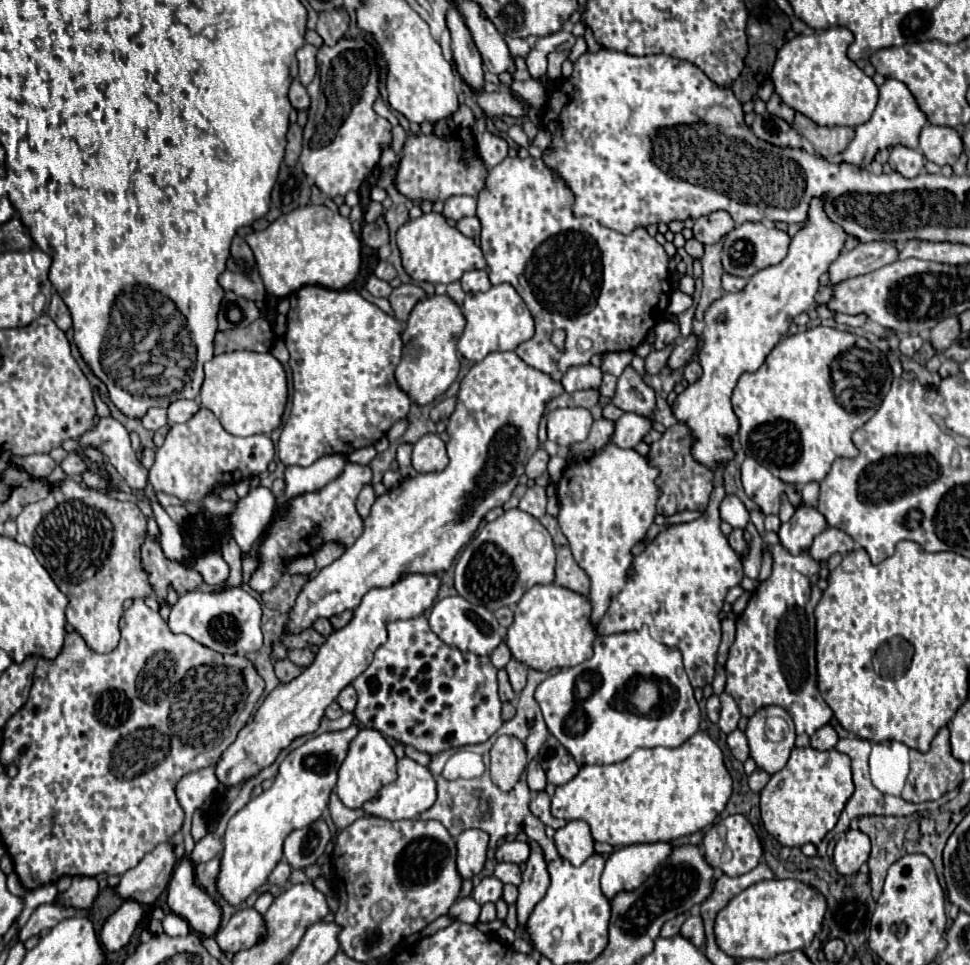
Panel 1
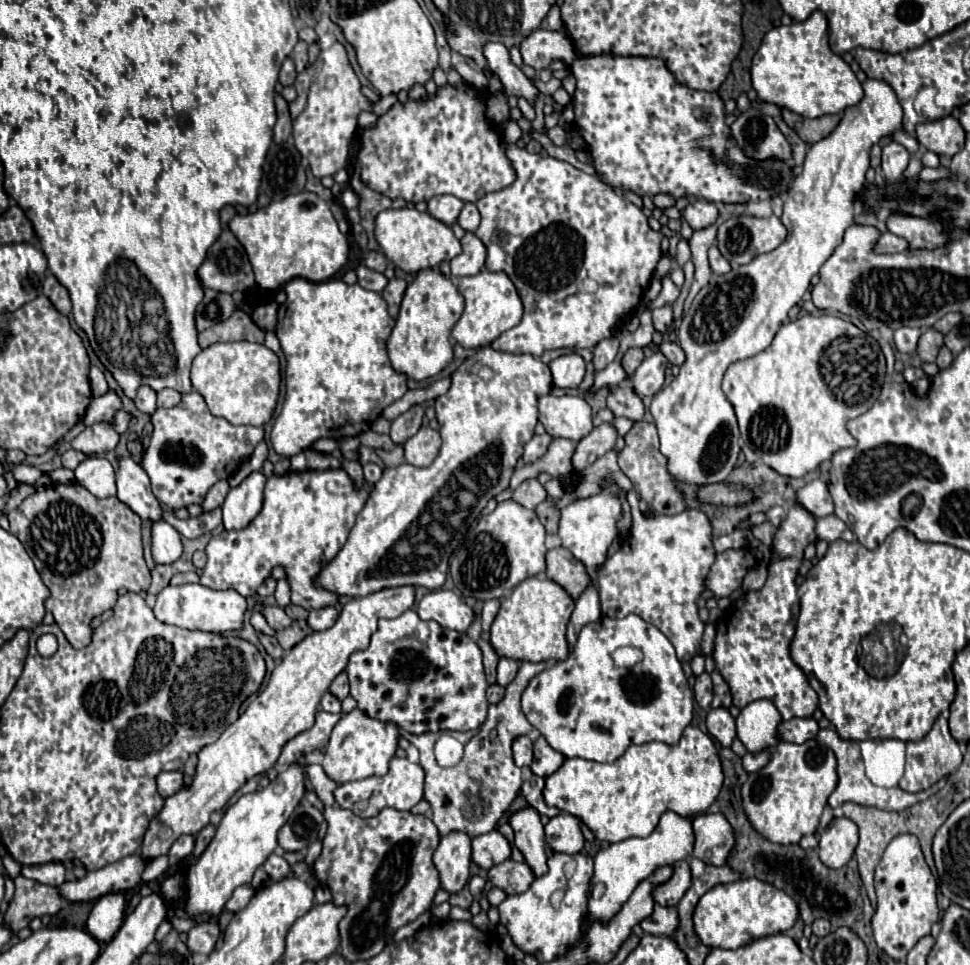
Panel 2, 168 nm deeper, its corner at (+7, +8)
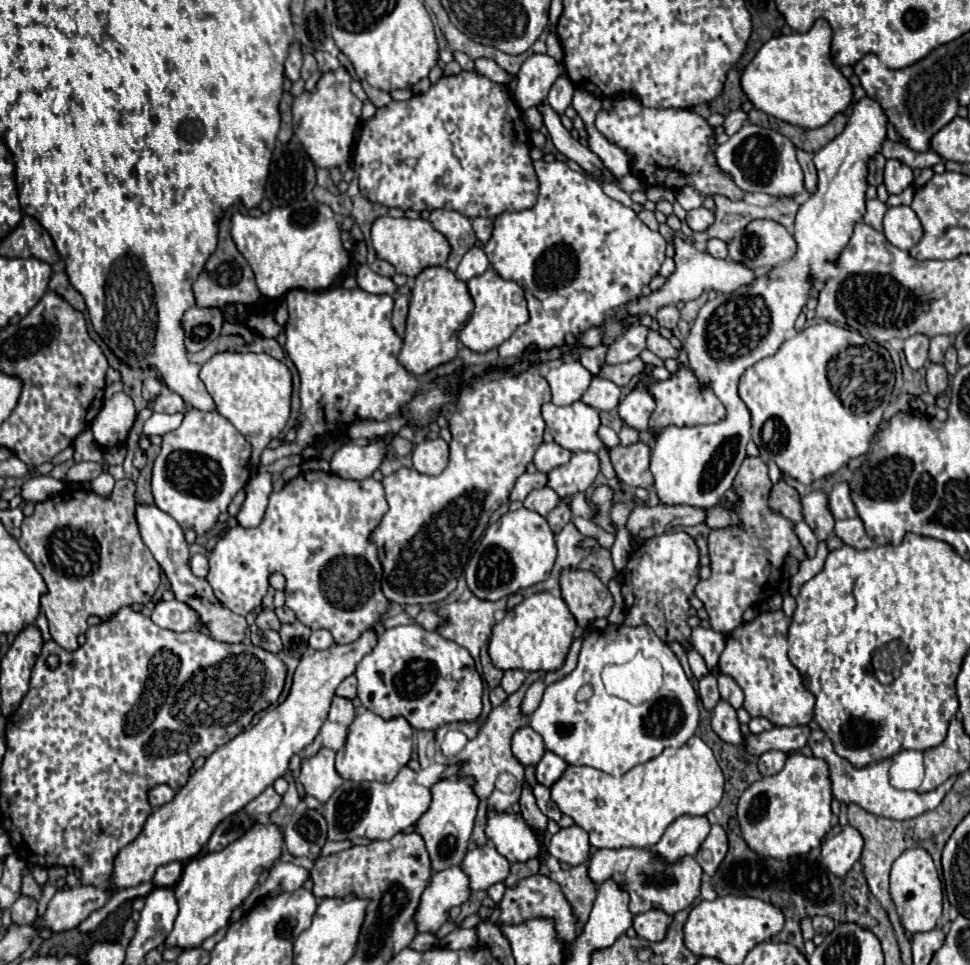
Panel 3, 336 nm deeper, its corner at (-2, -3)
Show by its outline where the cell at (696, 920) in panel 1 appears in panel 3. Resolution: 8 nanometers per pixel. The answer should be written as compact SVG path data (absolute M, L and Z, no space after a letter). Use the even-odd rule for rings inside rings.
M649 910L643 914L637 914L633 918L633 928L637 936L649 940L649 942L661 942L665 938L665 932L669 930L669 924L673 918L661 910Z

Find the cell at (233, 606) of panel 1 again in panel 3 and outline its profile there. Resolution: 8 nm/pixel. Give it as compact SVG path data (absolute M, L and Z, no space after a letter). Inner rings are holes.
M169 600L169 602L159 602L153 608L151 620L159 626L159 628L167 628L173 632L197 632L197 630L205 630L207 624L201 622L201 616L197 616L197 612L193 612L193 608L189 608L189 604L179 602L179 600Z

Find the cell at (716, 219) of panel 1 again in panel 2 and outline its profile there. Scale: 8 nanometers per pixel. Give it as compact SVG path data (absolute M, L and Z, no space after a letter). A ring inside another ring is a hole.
M696 199L696 201L688 203L688 207L684 209L684 217L688 219L688 225L692 229L704 229L704 227L712 225L712 221L716 221L718 207L712 201Z

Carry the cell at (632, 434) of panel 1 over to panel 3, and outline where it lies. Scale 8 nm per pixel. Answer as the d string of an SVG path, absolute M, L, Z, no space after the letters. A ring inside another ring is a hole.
M573 452L571 460L549 472L549 488L559 496L585 492L599 474L599 458L593 452Z

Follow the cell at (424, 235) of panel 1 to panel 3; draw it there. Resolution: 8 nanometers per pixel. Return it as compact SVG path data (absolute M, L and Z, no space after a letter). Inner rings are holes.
M381 216L373 222L371 240L381 260L387 260L389 264L395 266L399 274L405 274L411 278L419 276L429 266L445 266L449 252L451 252L449 240L445 240L445 236L441 236L441 232L437 232L433 224L423 218L409 220L409 218Z

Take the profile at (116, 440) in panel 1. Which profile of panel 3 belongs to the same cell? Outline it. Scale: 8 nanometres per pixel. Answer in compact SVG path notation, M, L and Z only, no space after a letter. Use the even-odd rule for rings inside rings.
M137 504L135 506L135 520L139 524L139 532L143 542L147 544L147 548L151 550L151 554L155 556L155 560L161 564L161 570L167 574L167 580L171 584L171 590L175 592L175 598L189 604L193 610L199 612L201 620L207 622L209 626L209 634L219 640L219 642L241 642L245 638L245 630L247 630L247 622L243 616L233 614L231 610L227 610L215 596L211 586L207 584L207 580L193 576L191 568L189 568L189 546L185 542L185 532L181 530L181 526L167 514L161 512L155 504Z

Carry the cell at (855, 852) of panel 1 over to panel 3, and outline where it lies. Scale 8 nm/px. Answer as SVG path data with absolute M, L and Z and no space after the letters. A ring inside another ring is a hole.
M835 826L823 838L821 848L821 856L829 872L833 872L835 876L845 876L861 858L863 840L853 826Z

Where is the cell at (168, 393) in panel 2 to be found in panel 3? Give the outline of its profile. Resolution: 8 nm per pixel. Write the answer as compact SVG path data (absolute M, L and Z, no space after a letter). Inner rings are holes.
M163 392L161 396L155 398L153 410L155 412L165 412L165 414L177 414L177 412L185 410L185 402L183 402L183 398L179 394Z

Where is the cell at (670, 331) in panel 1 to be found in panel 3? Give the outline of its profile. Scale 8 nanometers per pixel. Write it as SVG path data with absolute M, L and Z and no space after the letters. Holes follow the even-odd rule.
M665 306L665 308L659 308L657 314L655 314L655 320L659 322L659 326L663 328L669 328L669 330L675 330L679 320L681 320L681 314L679 314L679 308L677 306Z

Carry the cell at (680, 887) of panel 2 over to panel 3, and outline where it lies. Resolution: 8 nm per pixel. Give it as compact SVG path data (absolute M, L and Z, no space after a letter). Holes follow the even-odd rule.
M621 848L597 850L589 862L589 876L595 884L605 882L607 878L613 878L617 884L621 884L631 896L629 908L633 914L643 914L647 910L659 908L673 916L675 912L691 906L691 902L699 896L703 870L693 856L687 856L677 864L665 864L659 862L659 858L645 848Z

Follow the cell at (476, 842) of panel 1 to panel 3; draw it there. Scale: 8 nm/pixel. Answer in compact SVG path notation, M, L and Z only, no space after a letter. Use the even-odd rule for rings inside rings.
M461 866L445 868L445 872L435 872L415 912L417 930L437 932L439 926L449 918L449 910L453 906L465 904L469 896L469 876L461 870Z

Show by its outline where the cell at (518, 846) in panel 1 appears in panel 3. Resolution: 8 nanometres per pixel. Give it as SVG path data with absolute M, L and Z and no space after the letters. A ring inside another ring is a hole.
M489 842L469 850L461 862L461 868L471 880L471 890L487 890L489 886L503 882L509 876L509 866L509 860L505 860L505 856L501 856Z

